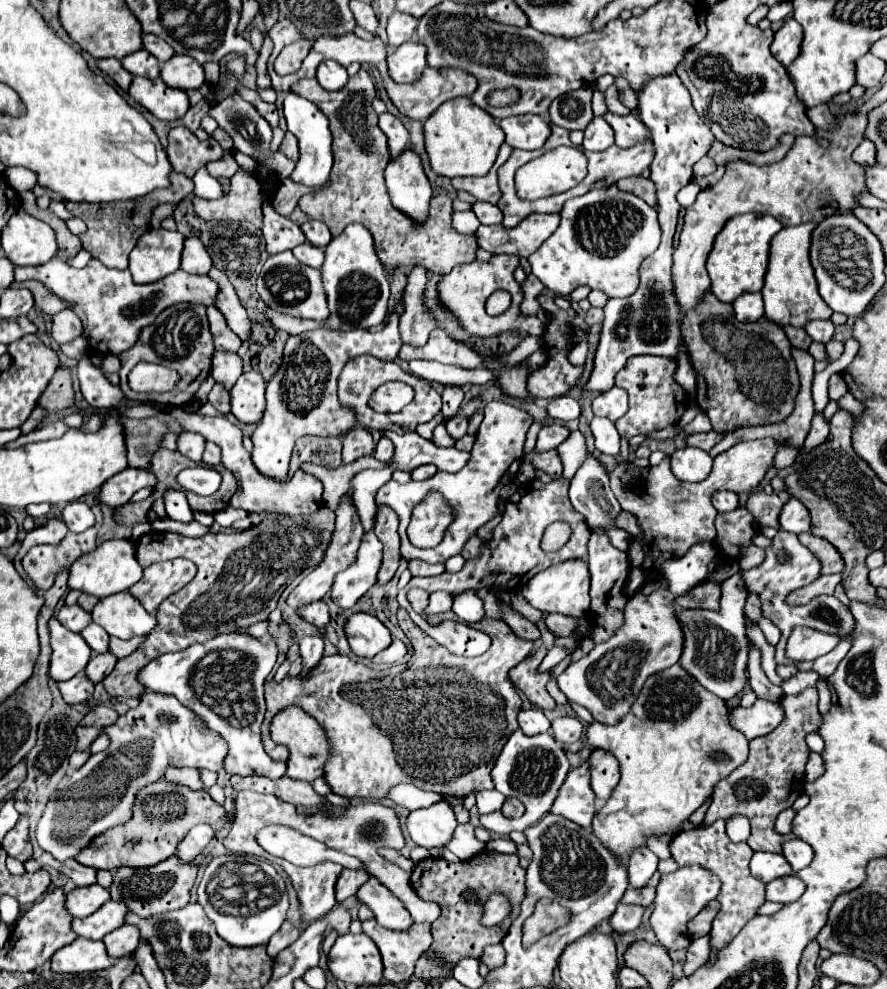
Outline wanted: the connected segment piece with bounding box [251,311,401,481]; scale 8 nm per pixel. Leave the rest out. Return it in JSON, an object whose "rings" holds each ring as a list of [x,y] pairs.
{"rings":[[[393,311],[389,313],[389,319],[383,325],[383,329],[375,333],[365,329],[353,329],[353,331],[315,329],[289,337],[283,351],[281,369],[267,383],[265,415],[257,425],[255,433],[251,435],[253,441],[251,461],[261,475],[277,481],[287,479],[289,459],[297,437],[303,435],[337,437],[353,429],[355,415],[349,409],[343,409],[343,405],[337,399],[337,377],[349,359],[363,353],[375,355],[383,361],[393,361],[401,349],[397,323],[399,323],[399,313]]]}

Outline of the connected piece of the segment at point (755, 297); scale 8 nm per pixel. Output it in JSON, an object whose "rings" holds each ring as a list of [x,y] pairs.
{"rings":[[[743,293],[735,299],[733,307],[737,321],[757,321],[759,317],[763,317],[761,293]]]}

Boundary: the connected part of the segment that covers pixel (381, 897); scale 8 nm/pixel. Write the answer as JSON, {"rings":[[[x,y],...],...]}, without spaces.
{"rings":[[[373,875],[361,885],[356,893],[357,899],[375,913],[375,919],[393,931],[407,931],[413,925],[411,915],[405,905]]]}

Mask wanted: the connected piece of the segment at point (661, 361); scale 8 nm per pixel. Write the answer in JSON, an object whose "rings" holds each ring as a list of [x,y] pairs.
{"rings":[[[635,355],[627,359],[627,365],[617,373],[615,385],[629,393],[629,411],[621,417],[615,427],[621,437],[633,437],[649,431],[659,431],[675,425],[685,411],[685,391],[673,379],[675,359],[655,357],[655,355]]]}

